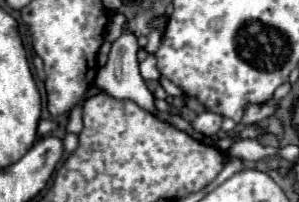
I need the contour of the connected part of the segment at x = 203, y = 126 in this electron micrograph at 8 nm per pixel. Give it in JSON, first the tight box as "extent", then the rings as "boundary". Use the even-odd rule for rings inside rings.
{"extent":[192,112,222,136],"boundary":[[[202,112],[192,122],[192,126],[200,134],[204,134],[204,136],[216,136],[216,134],[220,134],[220,124],[222,124],[222,116],[214,114],[214,112]]]}

